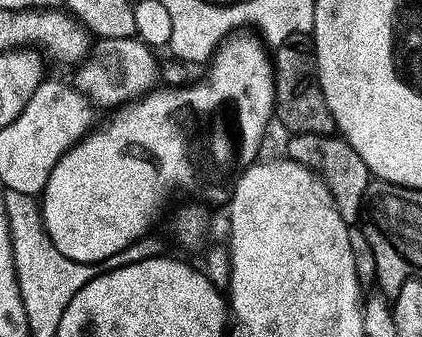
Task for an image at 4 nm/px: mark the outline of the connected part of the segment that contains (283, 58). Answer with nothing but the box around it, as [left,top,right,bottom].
[274,32,337,136]

